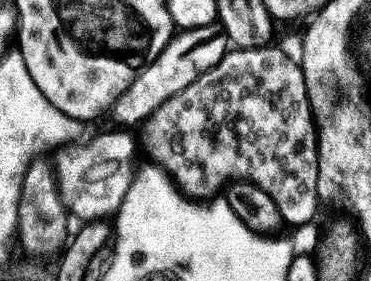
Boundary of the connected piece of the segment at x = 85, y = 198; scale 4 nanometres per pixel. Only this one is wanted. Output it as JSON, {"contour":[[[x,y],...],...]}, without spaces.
{"contour":[[[115,129],[119,131],[107,131],[104,135],[95,135],[88,143],[79,143],[76,147],[67,147],[64,151],[59,151],[55,155],[53,160],[53,166],[55,168],[55,183],[59,186],[59,197],[63,202],[64,207],[67,209],[68,216],[74,217],[76,220],[86,221],[88,219],[107,219],[108,217],[114,216],[118,212],[119,207],[123,204],[123,198],[125,193],[129,193],[129,185],[135,179],[137,174],[137,162],[135,163],[135,143],[137,147],[137,139],[130,135],[130,130],[127,129]]]}

